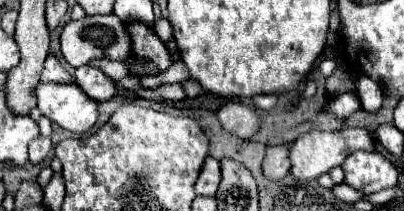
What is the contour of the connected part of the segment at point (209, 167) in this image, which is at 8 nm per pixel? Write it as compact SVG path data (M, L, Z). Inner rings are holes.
M206 157L202 173L196 181L196 193L198 195L214 195L220 185L220 163L212 157Z

